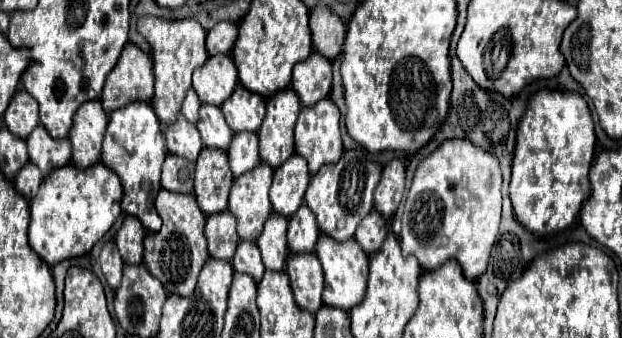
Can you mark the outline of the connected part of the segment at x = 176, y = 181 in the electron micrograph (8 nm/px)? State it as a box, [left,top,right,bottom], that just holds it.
[162,154,194,192]

